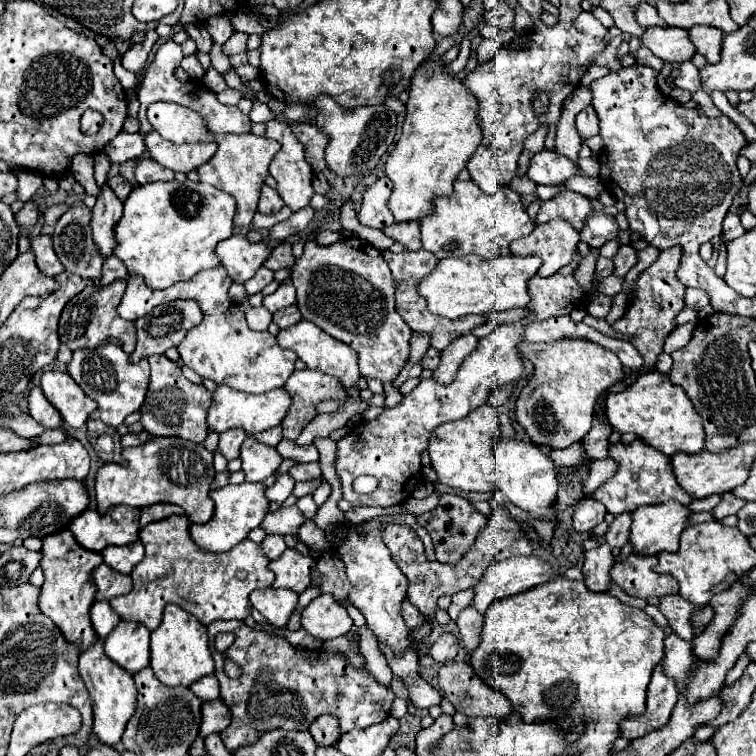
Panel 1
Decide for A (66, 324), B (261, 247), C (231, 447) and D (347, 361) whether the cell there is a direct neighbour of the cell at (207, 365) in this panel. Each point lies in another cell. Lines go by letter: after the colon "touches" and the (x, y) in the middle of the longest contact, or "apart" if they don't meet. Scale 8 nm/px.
A: touches (120, 302)
B: touches (227, 272)
C: apart
D: touches (286, 348)

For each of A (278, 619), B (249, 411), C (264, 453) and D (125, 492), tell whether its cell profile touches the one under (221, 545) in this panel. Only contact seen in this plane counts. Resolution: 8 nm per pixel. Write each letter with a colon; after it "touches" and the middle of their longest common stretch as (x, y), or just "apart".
A: apart
B: apart
C: touches (253, 482)
D: touches (213, 511)

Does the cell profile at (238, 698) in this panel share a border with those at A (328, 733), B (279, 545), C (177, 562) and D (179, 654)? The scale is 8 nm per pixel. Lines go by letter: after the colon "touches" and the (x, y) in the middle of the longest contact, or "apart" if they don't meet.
A: touches (330, 715)
B: apart
C: touches (224, 620)
D: touches (210, 650)

